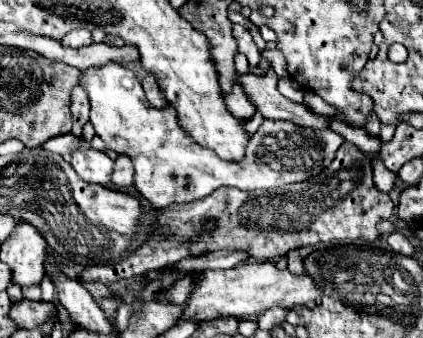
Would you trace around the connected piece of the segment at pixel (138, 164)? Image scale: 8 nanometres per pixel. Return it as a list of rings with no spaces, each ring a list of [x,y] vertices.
[[[108,62],[98,68],[88,68],[82,72],[80,86],[86,90],[88,100],[90,100],[90,122],[96,130],[96,134],[108,144],[110,150],[118,154],[128,154],[132,158],[134,170],[136,170],[136,180],[134,186],[144,196],[146,200],[152,202],[154,208],[166,208],[176,202],[192,202],[198,198],[204,198],[212,194],[220,186],[234,186],[238,190],[270,190],[270,188],[280,188],[282,184],[288,182],[300,182],[306,180],[306,168],[314,166],[324,166],[328,160],[332,160],[336,148],[344,142],[334,130],[324,130],[324,132],[312,132],[312,130],[302,130],[296,128],[290,121],[274,121],[264,119],[258,132],[248,140],[246,156],[240,164],[236,162],[226,162],[220,160],[212,150],[198,146],[192,136],[188,136],[178,124],[176,124],[176,114],[172,108],[162,108],[156,110],[148,104],[144,90],[136,78],[136,74],[118,62]]]

